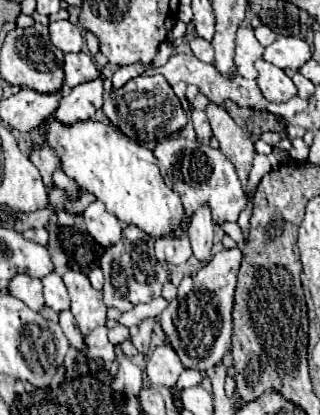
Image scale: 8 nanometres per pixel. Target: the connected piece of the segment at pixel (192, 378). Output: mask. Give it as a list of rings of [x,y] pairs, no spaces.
[[[184,369],[178,383],[176,383],[176,389],[186,389],[186,387],[194,387],[194,385],[200,385],[202,383],[202,371],[198,369]]]

